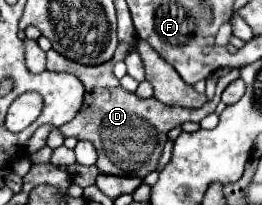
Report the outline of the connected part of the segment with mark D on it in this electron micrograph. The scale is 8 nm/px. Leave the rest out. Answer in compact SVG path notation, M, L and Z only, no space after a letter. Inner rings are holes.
M55 50L47 52L47 70L53 72L69 72L77 76L83 86L85 86L85 98L83 106L77 112L77 116L69 122L63 124L59 130L65 136L75 136L75 138L85 138L93 142L93 146L99 152L101 162L97 162L97 168L101 174L115 174L115 176L141 176L145 178L149 172L157 168L159 156L163 152L163 146L167 142L167 132L183 122L201 122L205 116L215 112L215 106L219 104L221 92L227 88L229 82L239 78L239 70L233 70L231 74L225 74L217 82L217 92L211 102L205 102L201 108L177 108L177 106L165 106L159 100L153 98L137 98L135 94L125 92L119 86L119 80L113 76L113 62L119 60L119 54L99 66L83 66L77 64Z

